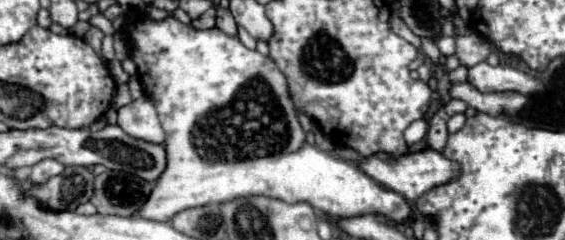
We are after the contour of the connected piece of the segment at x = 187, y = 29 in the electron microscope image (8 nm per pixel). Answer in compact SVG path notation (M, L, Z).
M137 17L129 21L125 33L129 35L133 47L131 57L137 63L145 93L153 101L167 133L167 171L157 179L147 203L135 215L165 223L189 207L219 205L247 195L267 195L287 203L305 201L317 211L337 219L383 215L395 223L405 223L419 217L403 195L367 177L353 161L333 157L327 151L305 143L305 133L297 121L297 109L287 91L287 79L283 79L283 73L269 57L249 51L237 37L229 37L219 29L197 31L175 17L163 21Z

